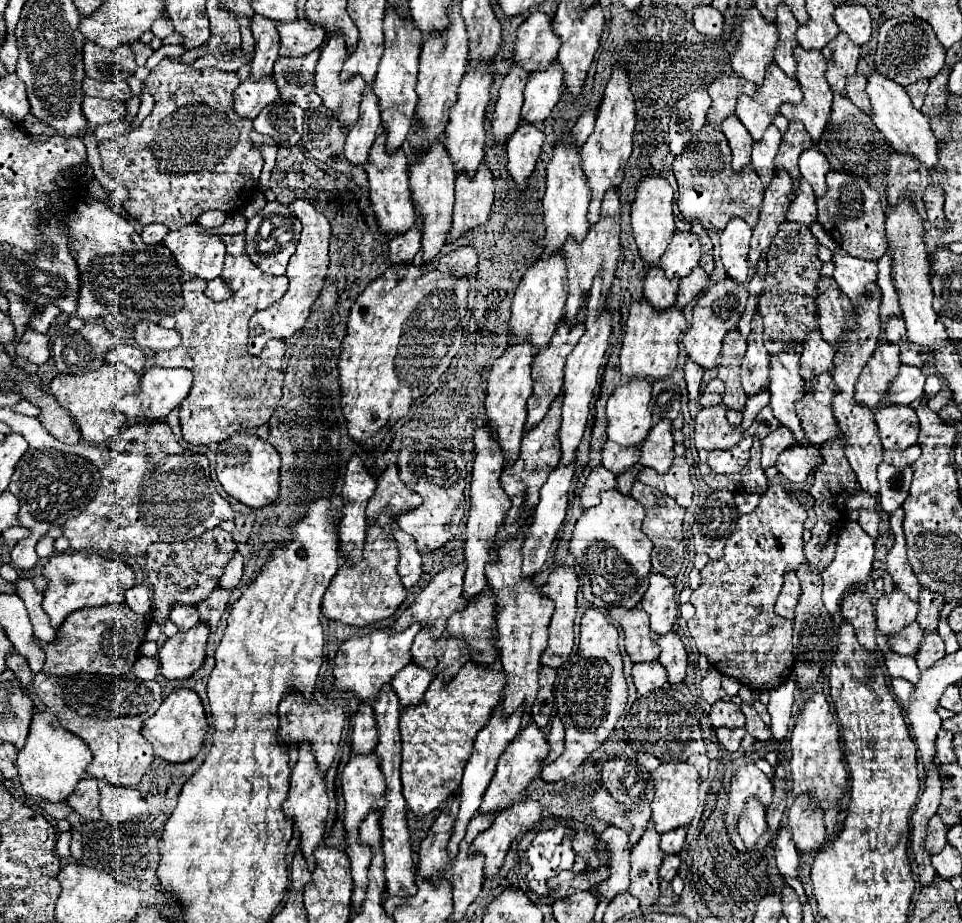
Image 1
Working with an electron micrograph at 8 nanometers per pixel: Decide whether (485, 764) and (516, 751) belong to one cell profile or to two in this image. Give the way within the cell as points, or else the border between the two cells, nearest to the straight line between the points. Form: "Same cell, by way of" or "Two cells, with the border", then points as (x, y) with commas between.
Two cells, with the border (478, 813), (483, 796), (493, 779), (494, 771), (496, 771), (498, 757), (505, 753), (506, 747), (513, 742), (515, 736), (520, 731)

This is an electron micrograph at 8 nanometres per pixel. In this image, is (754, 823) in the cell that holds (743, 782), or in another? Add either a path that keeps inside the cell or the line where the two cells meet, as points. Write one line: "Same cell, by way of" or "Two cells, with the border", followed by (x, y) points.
Two cells, with the border (736, 830), (737, 819), (744, 810), (746, 801), (749, 798), (758, 798), (758, 801), (761, 801), (762, 805), (766, 807)

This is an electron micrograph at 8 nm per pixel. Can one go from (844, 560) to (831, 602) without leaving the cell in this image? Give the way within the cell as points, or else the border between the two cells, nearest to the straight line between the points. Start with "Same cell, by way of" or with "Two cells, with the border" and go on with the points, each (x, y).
Same cell, by way of (840, 581)

